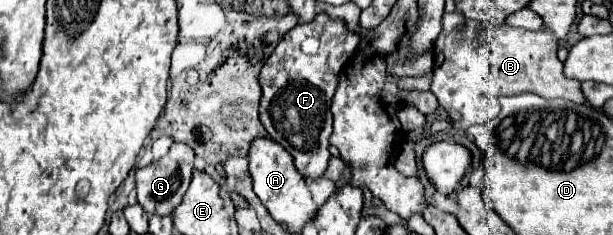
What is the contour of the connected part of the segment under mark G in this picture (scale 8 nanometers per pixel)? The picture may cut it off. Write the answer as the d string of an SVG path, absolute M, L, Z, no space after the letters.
M174 143L170 147L170 151L150 163L148 167L142 167L136 171L136 189L138 189L138 203L148 211L148 213L156 213L156 215L168 215L174 211L174 207L182 201L188 185L190 185L190 177L192 177L192 165L194 165L194 151L192 147L188 147L186 143Z

